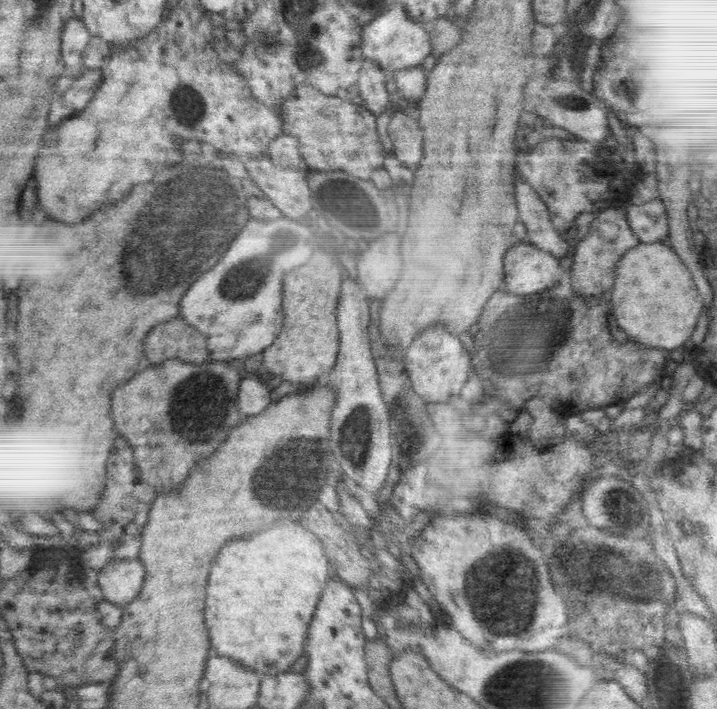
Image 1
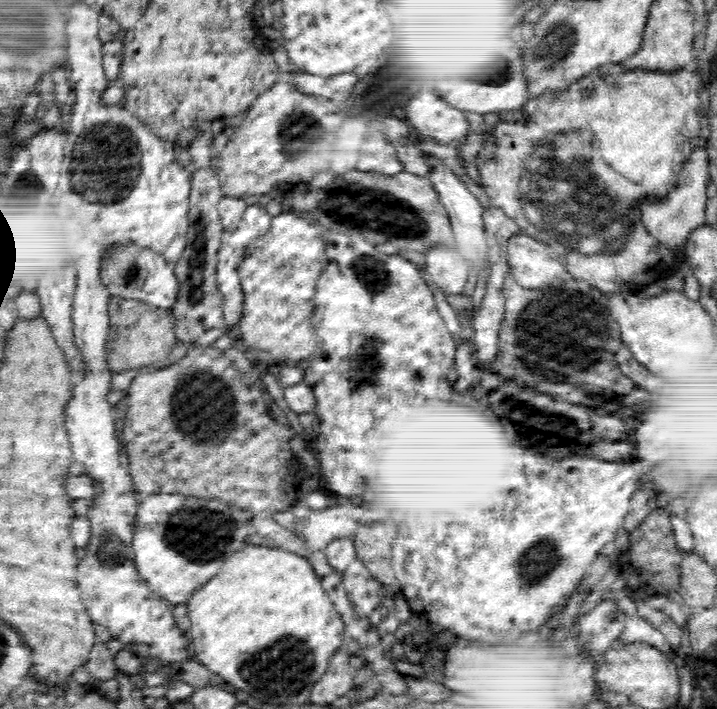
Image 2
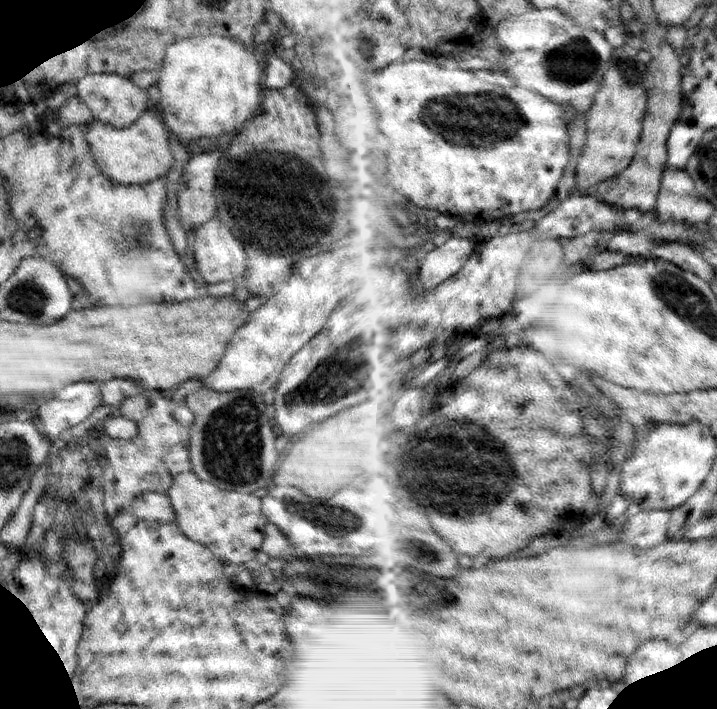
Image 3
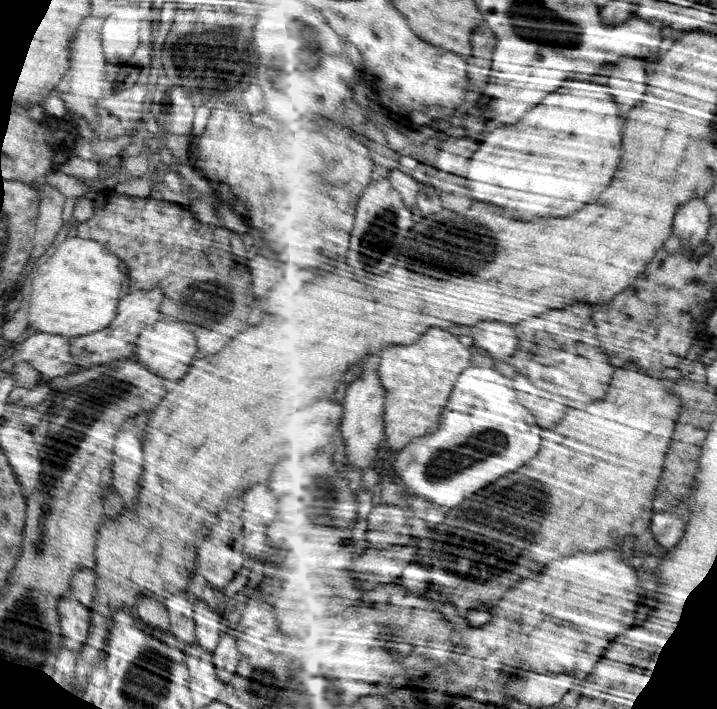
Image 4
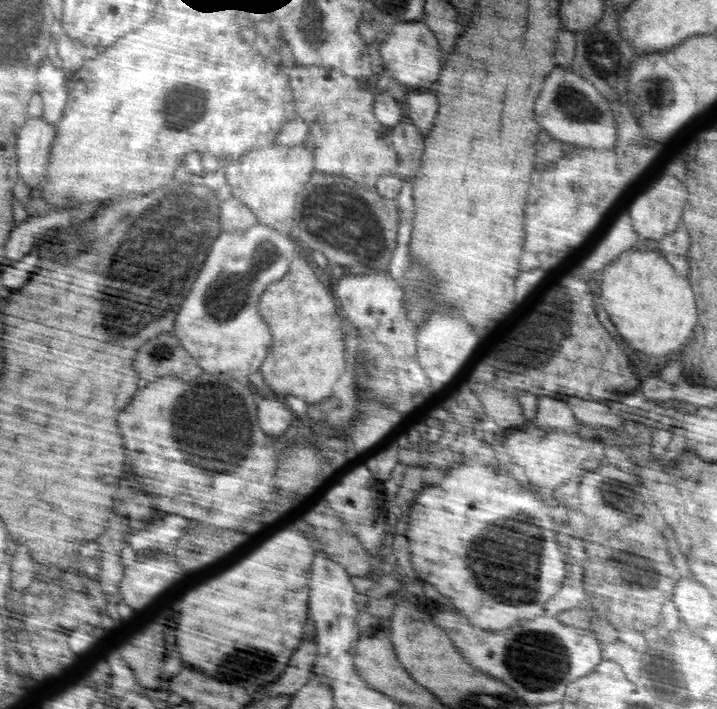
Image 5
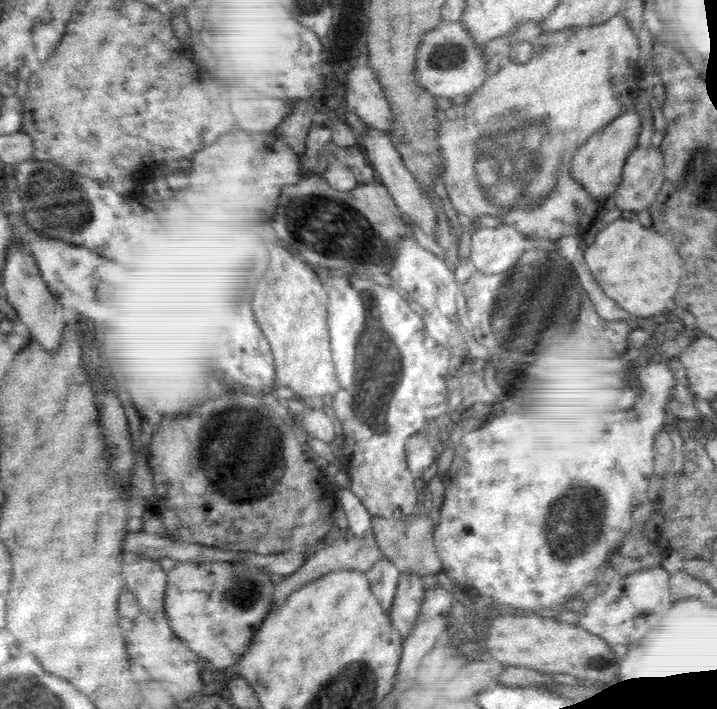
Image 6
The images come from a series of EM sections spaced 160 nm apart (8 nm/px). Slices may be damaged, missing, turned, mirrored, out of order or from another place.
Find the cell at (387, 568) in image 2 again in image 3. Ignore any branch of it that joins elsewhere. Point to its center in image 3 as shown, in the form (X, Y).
(542, 259)

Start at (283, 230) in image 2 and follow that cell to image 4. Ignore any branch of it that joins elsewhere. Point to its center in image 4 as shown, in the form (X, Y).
(419, 376)

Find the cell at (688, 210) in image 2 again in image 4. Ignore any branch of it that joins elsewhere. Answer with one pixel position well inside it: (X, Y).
(115, 341)

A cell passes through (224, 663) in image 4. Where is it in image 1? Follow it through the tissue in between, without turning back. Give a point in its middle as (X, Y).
(374, 92)

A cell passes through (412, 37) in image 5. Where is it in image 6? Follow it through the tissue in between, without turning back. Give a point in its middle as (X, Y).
(364, 97)

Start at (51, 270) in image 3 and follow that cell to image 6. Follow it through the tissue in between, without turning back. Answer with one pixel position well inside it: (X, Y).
(449, 64)

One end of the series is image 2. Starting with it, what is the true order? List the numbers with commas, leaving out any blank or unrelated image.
2, 6, 3, 5, 1, 4

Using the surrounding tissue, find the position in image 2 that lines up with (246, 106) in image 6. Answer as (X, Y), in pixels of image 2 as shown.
(293, 82)

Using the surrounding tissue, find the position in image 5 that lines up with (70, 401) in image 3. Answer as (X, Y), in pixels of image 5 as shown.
(427, 76)

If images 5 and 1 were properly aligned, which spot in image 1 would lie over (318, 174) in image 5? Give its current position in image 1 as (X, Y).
(323, 167)

